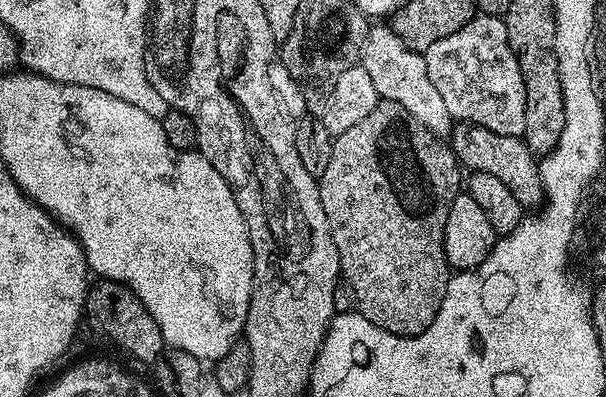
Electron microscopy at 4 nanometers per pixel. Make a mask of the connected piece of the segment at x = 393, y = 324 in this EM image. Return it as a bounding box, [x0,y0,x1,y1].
[318,99,462,336]

